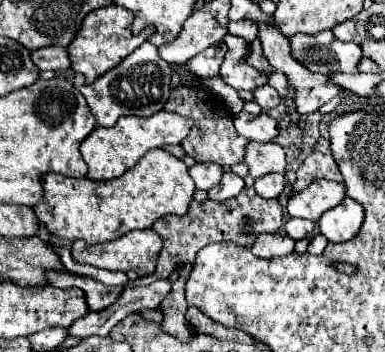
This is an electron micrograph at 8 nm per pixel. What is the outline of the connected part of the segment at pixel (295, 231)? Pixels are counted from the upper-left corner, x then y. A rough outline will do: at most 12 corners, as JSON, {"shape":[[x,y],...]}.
{"shape":[[289,219],[285,231],[295,241],[311,239],[315,223]]}

